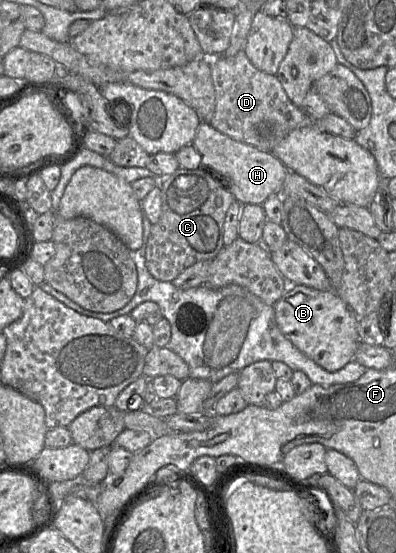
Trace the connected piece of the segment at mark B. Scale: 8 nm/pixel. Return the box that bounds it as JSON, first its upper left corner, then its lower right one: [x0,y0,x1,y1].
[274,283,361,371]

